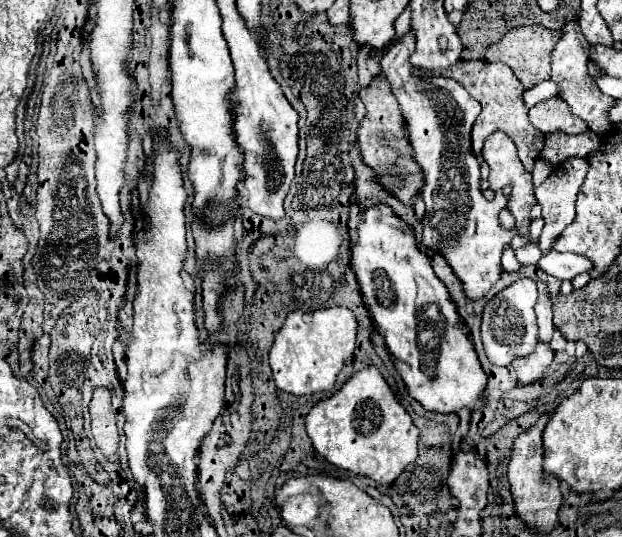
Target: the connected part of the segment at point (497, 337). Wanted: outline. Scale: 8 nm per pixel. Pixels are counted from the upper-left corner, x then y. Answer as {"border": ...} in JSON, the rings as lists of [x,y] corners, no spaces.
{"border":[[[520,278],[514,284],[500,290],[482,310],[482,344],[488,360],[496,366],[508,366],[516,356],[526,356],[534,350],[538,342],[538,326],[534,306],[538,300],[536,282],[530,278]]]}

